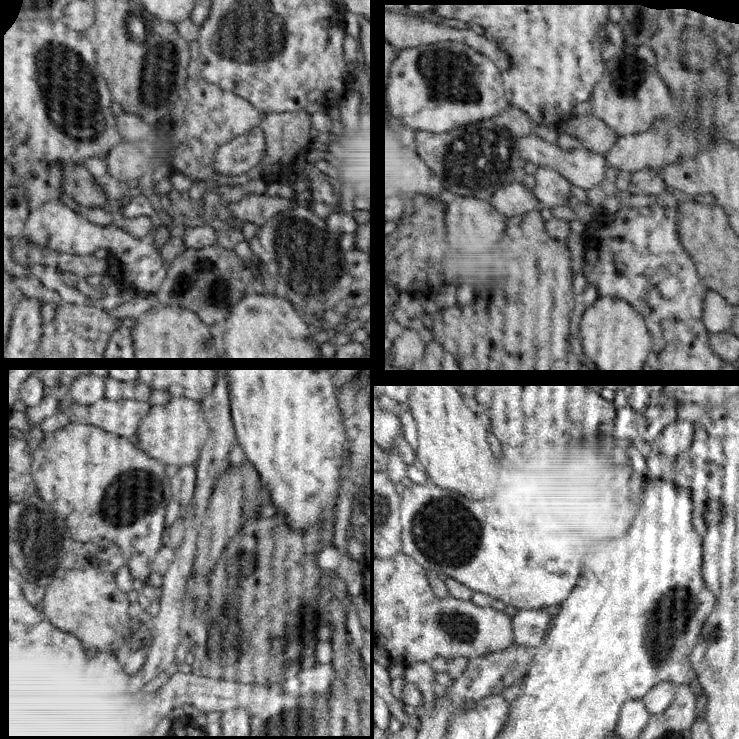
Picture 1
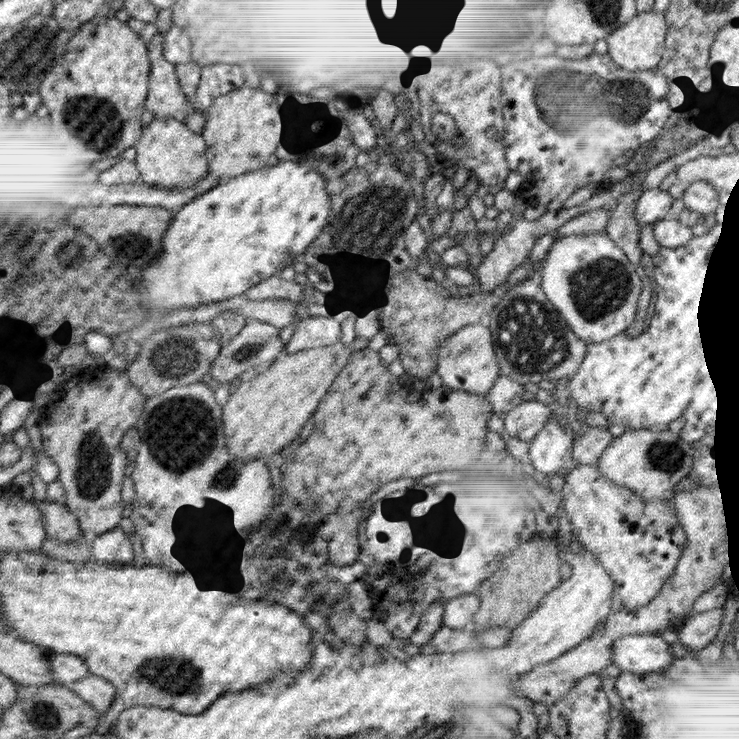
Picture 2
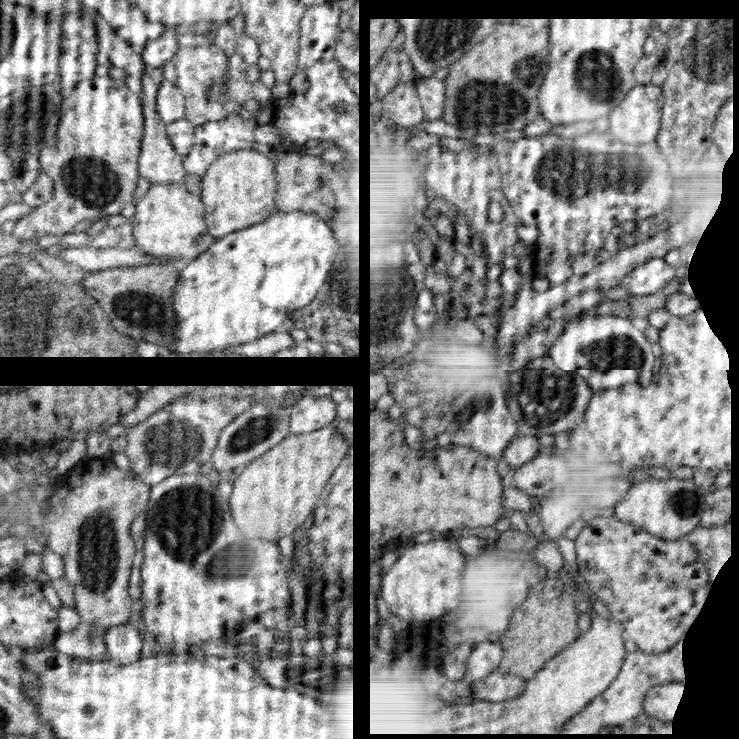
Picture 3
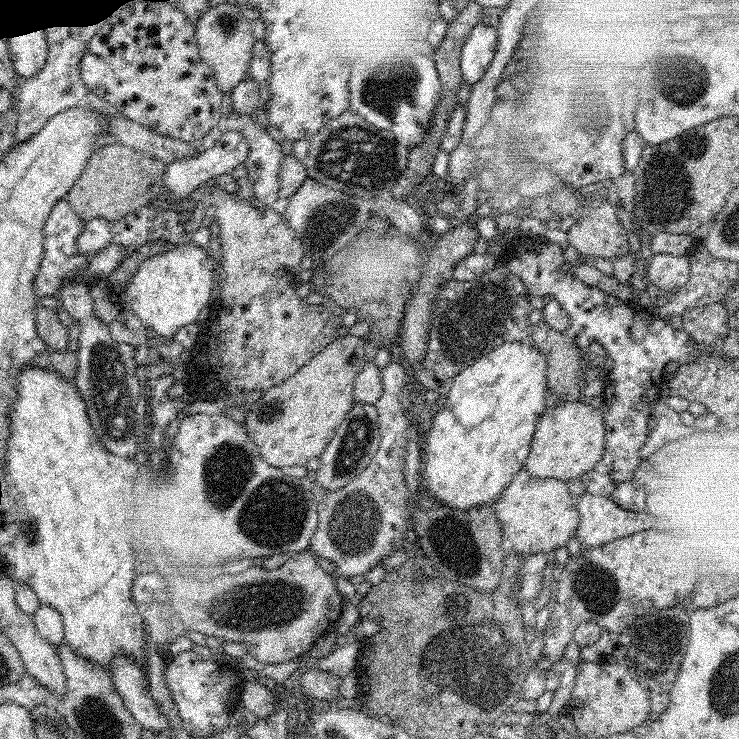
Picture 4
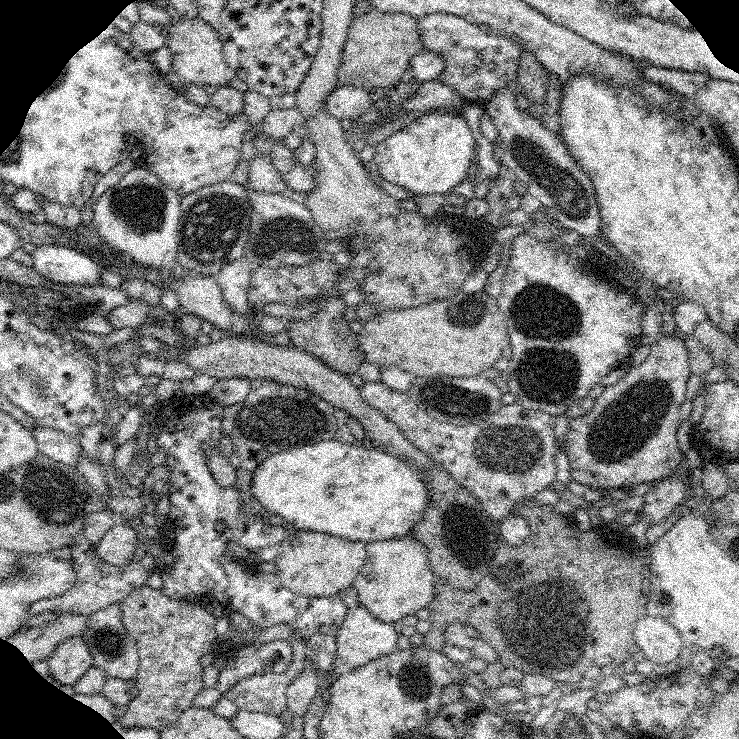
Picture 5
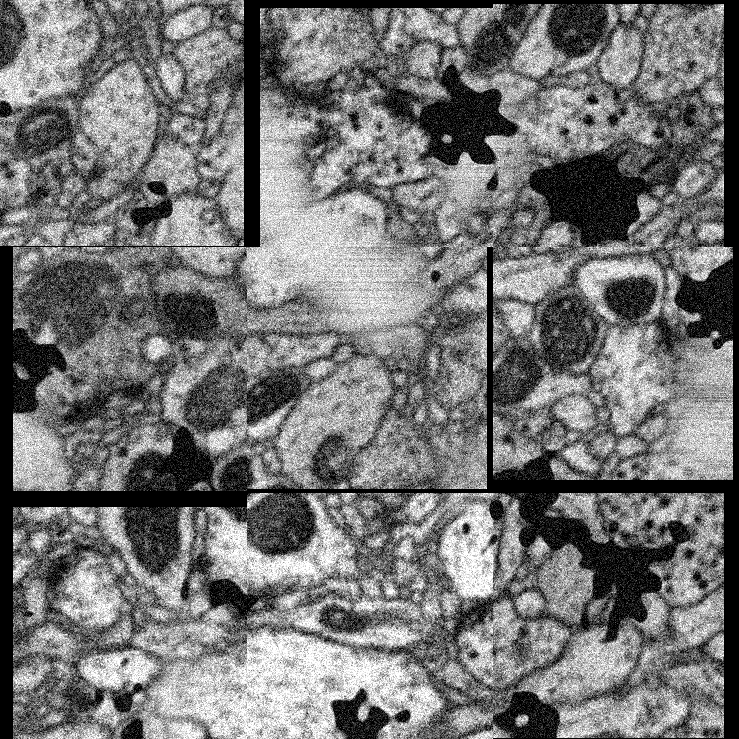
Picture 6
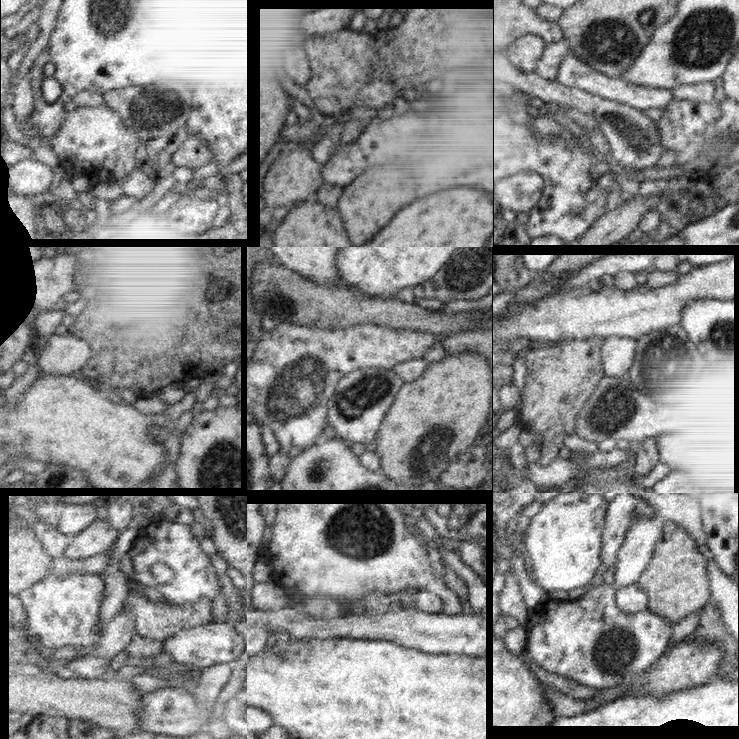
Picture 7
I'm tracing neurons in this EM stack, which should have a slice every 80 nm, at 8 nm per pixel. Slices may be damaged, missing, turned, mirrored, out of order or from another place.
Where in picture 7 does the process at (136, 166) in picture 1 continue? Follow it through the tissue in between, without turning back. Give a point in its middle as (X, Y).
(527, 51)

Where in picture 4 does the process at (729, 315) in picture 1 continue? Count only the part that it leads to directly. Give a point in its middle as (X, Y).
(94, 233)

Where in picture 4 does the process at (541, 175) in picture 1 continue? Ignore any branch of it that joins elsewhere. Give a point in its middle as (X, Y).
(265, 155)

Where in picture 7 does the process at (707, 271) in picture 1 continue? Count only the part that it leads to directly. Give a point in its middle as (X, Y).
(679, 581)

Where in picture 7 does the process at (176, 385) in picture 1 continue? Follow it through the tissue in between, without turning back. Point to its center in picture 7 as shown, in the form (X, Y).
(369, 205)

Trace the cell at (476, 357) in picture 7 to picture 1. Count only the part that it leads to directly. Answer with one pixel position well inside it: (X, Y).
(452, 446)

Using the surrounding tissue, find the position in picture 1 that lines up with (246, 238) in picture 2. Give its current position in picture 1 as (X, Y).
(286, 385)

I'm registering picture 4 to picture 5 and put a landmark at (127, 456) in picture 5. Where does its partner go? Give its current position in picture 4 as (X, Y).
(592, 223)

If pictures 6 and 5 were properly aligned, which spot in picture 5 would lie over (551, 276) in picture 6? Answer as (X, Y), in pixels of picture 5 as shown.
(182, 275)

